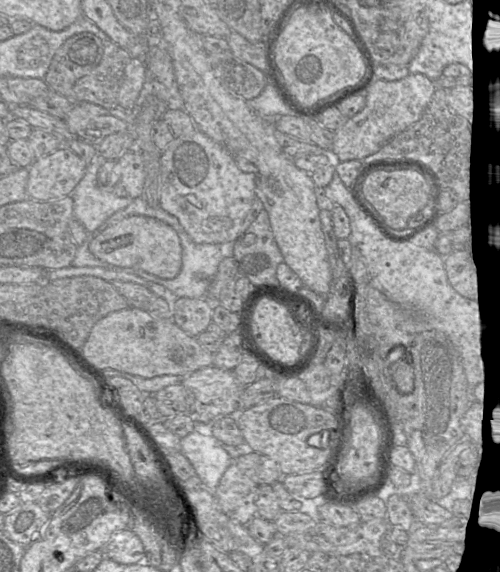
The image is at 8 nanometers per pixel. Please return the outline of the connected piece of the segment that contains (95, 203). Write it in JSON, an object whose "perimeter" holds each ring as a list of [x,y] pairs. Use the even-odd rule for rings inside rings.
{"perimeter":[[[97,153],[86,166],[82,179],[70,195],[73,199],[74,218],[89,233],[96,230],[114,213],[133,202],[130,197],[117,197],[113,192],[104,191],[99,187],[97,173],[102,162],[103,159]]]}

